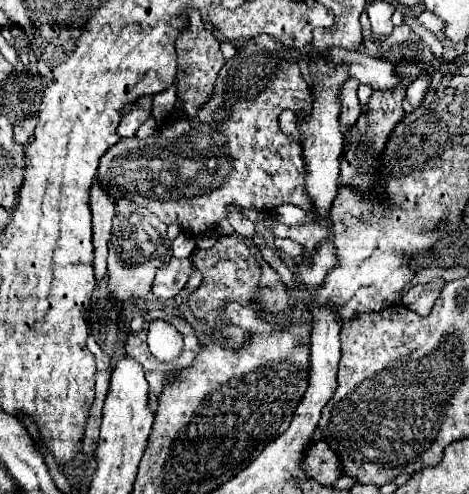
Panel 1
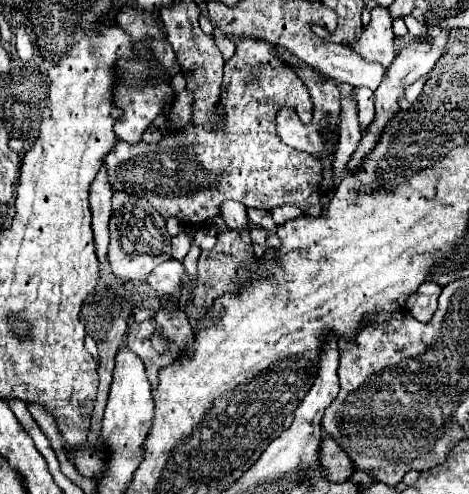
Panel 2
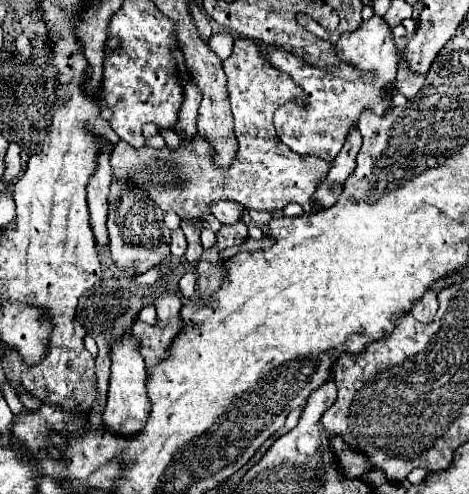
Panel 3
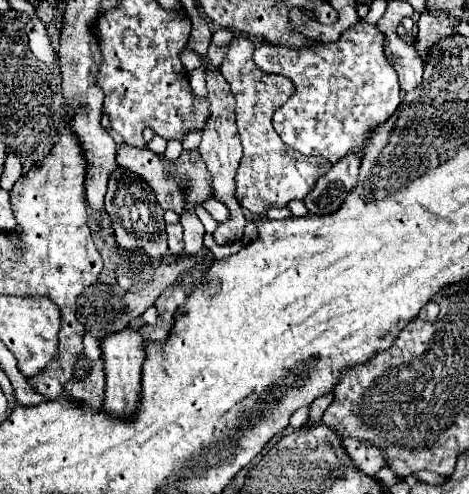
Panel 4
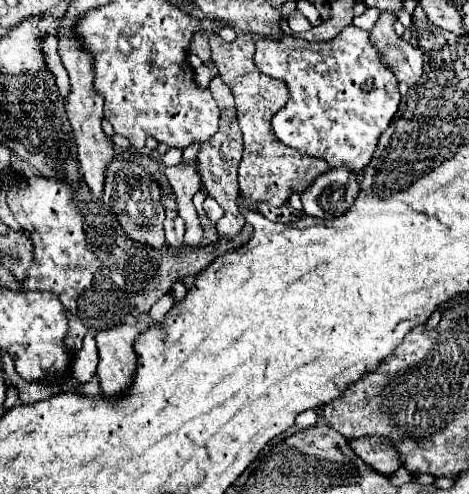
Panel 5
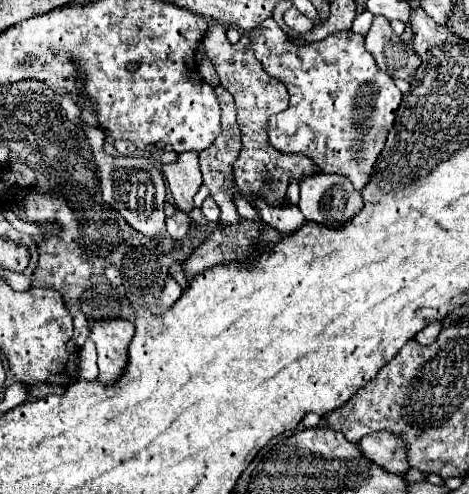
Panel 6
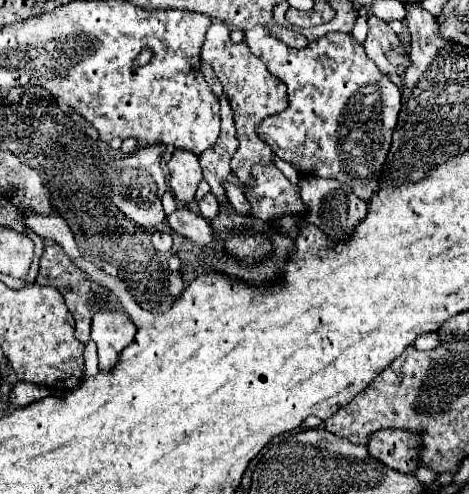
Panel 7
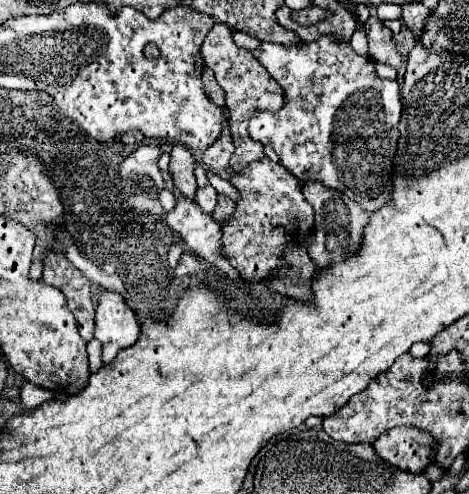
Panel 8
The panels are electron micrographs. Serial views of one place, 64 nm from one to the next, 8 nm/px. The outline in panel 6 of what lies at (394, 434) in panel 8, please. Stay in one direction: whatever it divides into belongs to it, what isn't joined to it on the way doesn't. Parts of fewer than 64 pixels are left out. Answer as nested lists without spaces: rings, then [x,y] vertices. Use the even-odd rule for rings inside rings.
[[[392,432],[368,434],[358,442],[358,448],[364,452],[364,456],[368,456],[368,460],[380,464],[386,472],[402,474],[410,468],[406,462],[406,446]]]

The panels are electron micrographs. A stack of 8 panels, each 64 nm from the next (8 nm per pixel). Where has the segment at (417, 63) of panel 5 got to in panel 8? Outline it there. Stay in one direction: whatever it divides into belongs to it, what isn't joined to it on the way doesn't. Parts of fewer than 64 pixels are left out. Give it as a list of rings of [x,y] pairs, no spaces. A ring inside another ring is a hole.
[[[370,16],[364,22],[364,28],[368,30],[368,56],[376,64],[388,64],[392,68],[402,66],[402,54],[394,44],[392,30],[382,24],[376,16]]]

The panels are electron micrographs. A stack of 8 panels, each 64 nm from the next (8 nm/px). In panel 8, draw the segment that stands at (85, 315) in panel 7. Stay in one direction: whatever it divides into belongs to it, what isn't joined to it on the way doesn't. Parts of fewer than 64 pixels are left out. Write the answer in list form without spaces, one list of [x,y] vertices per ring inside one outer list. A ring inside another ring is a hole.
[[[50,252],[44,258],[42,282],[56,286],[62,294],[66,294],[68,308],[78,320],[80,336],[90,342],[94,332],[94,310],[92,310],[92,294],[90,294],[90,280],[74,268],[64,254]]]

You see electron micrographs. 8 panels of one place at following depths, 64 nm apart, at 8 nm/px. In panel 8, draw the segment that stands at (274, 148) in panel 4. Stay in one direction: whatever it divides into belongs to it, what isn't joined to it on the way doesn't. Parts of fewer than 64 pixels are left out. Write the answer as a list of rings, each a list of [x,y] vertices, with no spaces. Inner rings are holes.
[[[214,24],[214,28],[206,34],[206,40],[202,44],[202,58],[204,64],[208,68],[212,68],[216,82],[222,86],[222,90],[226,92],[226,108],[228,108],[228,122],[232,128],[232,138],[236,144],[234,150],[234,158],[230,160],[230,166],[234,172],[242,172],[250,162],[264,158],[264,146],[256,144],[256,140],[252,140],[248,136],[248,120],[256,114],[256,112],[276,112],[284,106],[284,92],[280,90],[280,84],[276,84],[272,80],[272,76],[268,76],[266,68],[252,56],[250,50],[240,48],[232,42],[230,36],[230,28],[224,24]]]

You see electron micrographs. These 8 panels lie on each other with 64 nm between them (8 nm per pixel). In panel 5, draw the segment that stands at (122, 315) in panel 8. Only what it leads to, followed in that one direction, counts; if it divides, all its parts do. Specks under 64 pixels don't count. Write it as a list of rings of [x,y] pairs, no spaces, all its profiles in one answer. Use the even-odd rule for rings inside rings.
[[[120,324],[96,334],[100,364],[100,388],[106,398],[120,398],[130,386],[136,372],[136,342],[138,330],[130,324]]]

